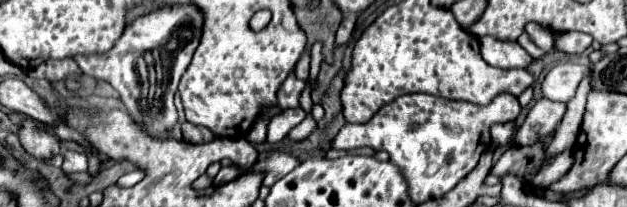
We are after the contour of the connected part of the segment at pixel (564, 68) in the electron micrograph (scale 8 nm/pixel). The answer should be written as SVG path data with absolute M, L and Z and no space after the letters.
M559 63L559 65L555 65L545 75L545 79L541 83L543 97L549 99L549 101L567 103L575 95L577 85L585 77L585 73L587 73L585 65L577 65L577 63Z

